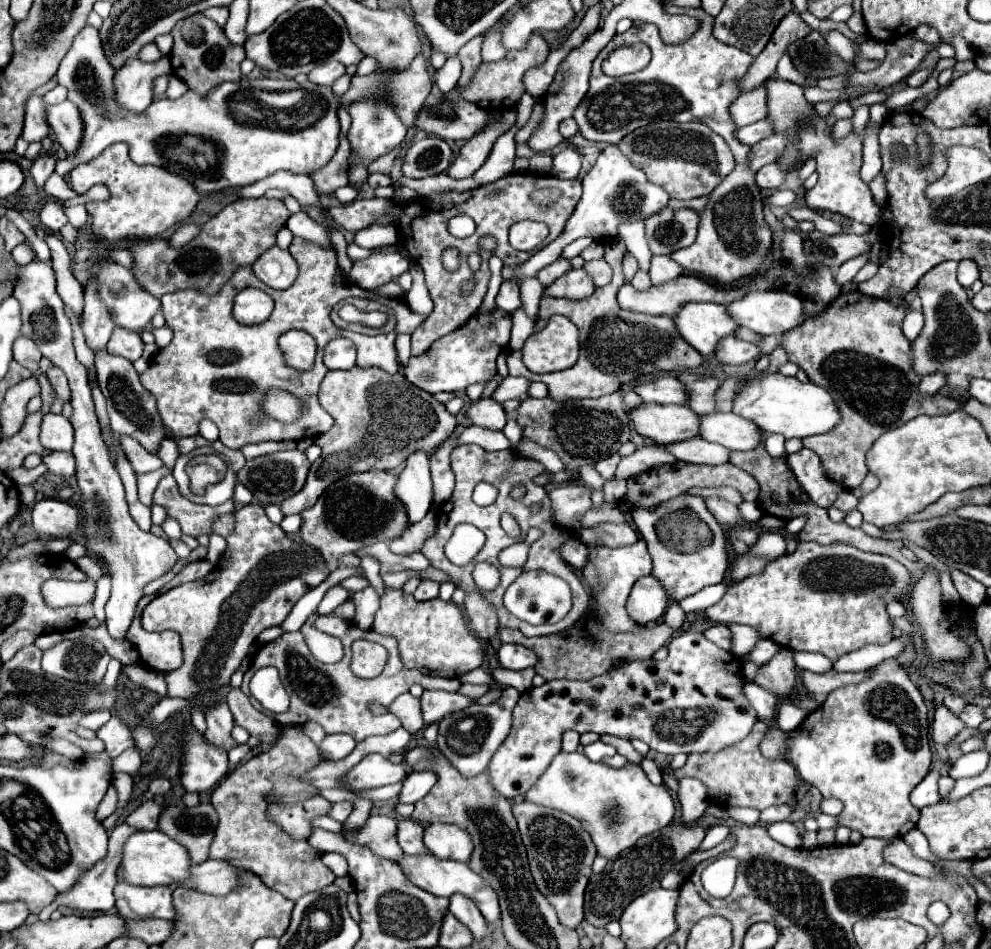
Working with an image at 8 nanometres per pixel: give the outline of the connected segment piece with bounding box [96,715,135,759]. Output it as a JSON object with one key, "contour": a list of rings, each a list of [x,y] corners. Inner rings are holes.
{"contour":[[[116,715],[103,725],[96,736],[103,741],[105,750],[112,759],[118,757],[124,750],[134,747],[135,741],[128,726]]]}

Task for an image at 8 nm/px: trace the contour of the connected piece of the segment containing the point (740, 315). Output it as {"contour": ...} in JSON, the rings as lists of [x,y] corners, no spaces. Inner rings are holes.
{"contour":[[[754,291],[748,293],[744,299],[734,301],[728,305],[728,313],[742,325],[748,327],[760,335],[784,335],[786,331],[792,331],[800,327],[810,315],[804,313],[804,301],[798,295],[790,295],[786,291]]]}

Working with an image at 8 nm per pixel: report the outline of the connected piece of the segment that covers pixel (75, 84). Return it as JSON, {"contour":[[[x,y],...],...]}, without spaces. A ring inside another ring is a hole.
{"contour":[[[86,25],[74,39],[70,51],[62,59],[56,79],[60,85],[68,89],[68,101],[72,101],[84,119],[84,137],[80,143],[80,149],[72,157],[60,159],[56,163],[56,173],[66,175],[76,165],[88,163],[94,157],[98,157],[106,147],[112,143],[128,143],[132,161],[138,165],[158,165],[172,173],[178,173],[186,179],[190,179],[200,193],[220,191],[226,187],[244,187],[252,185],[268,175],[274,175],[276,171],[292,171],[292,173],[304,173],[312,175],[314,171],[322,169],[336,153],[338,149],[338,137],[340,137],[340,121],[338,121],[338,99],[332,93],[330,87],[322,87],[316,83],[306,81],[304,85],[298,85],[294,79],[250,79],[242,77],[238,83],[222,83],[214,87],[206,97],[200,97],[198,93],[186,91],[180,99],[156,99],[148,111],[144,113],[128,113],[128,109],[120,107],[120,103],[114,97],[114,67],[104,57],[102,41],[98,35],[98,29]],[[292,89],[304,89],[304,103],[298,107],[292,107],[288,111],[274,111],[262,103],[258,103],[252,97],[252,91],[292,91]],[[202,139],[212,141],[212,151],[202,151]]]}

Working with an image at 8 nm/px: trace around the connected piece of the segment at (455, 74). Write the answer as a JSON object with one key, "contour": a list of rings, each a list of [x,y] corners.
{"contour":[[[454,55],[454,57],[450,57],[450,59],[444,63],[442,69],[438,69],[438,71],[434,73],[434,83],[438,85],[438,89],[440,89],[442,93],[448,93],[448,91],[452,91],[452,89],[456,87],[458,79],[460,79],[460,73],[462,73],[462,65],[460,65],[458,55]]]}

